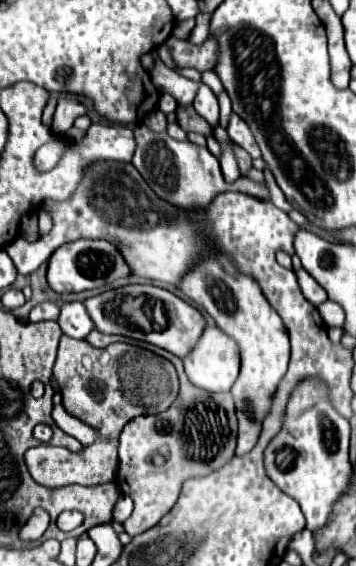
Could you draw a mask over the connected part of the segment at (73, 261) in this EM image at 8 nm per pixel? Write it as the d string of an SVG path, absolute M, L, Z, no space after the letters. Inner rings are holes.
M75 240L69 244L63 244L53 252L49 258L47 268L47 282L55 292L81 292L81 290L93 290L113 284L119 278L129 278L131 268L125 264L125 258L121 252L109 244L109 240Z

